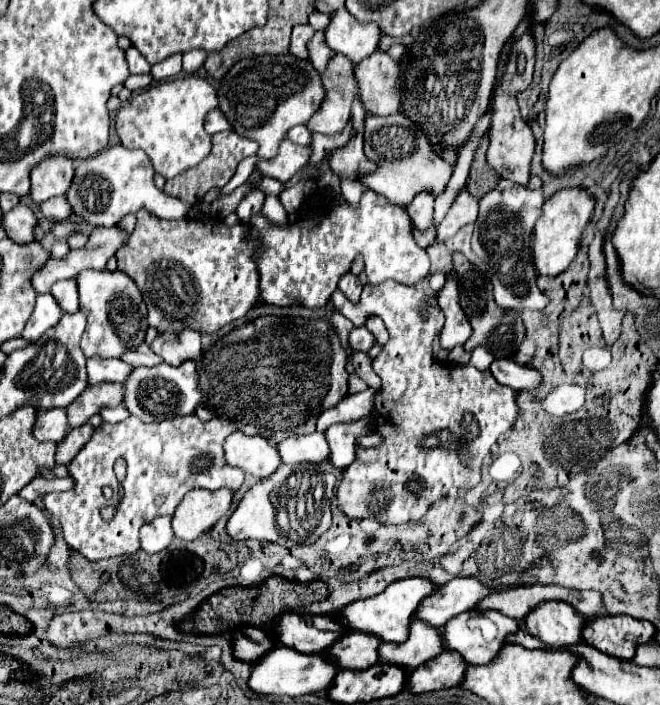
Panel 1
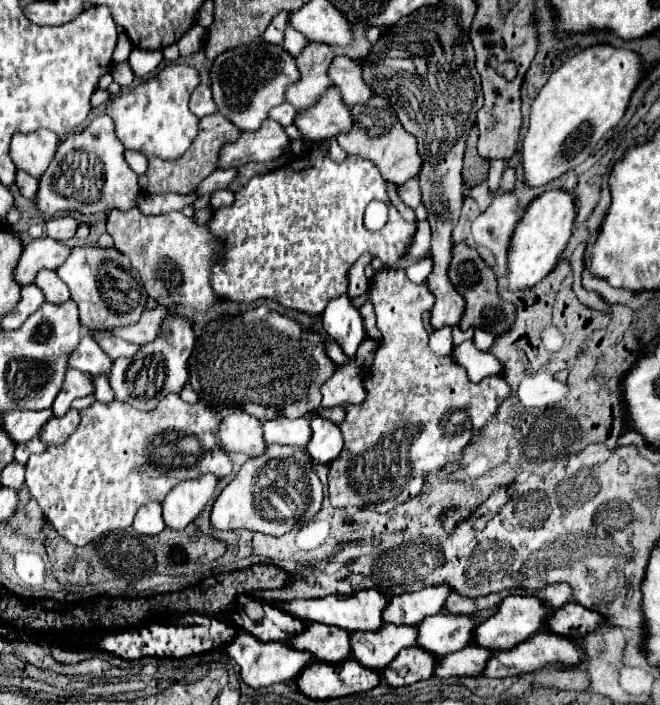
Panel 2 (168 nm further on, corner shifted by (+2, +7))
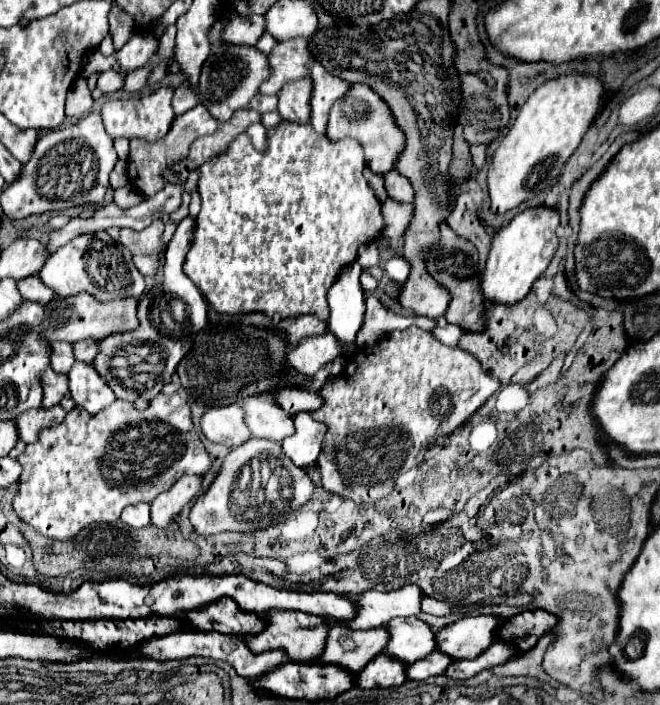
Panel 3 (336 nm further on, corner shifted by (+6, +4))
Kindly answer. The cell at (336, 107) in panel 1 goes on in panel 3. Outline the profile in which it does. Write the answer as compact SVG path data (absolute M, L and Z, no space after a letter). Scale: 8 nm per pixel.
M295 38L283 40L269 54L271 62L271 78L261 86L261 94L279 94L283 84L295 82L295 78L305 78L309 74L309 62L313 54L309 48L309 40Z

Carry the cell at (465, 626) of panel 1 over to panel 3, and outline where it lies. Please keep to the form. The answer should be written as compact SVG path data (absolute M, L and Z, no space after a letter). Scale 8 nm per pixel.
M395 618L387 624L387 630L391 640L385 654L393 658L413 664L435 652L435 630L419 618Z

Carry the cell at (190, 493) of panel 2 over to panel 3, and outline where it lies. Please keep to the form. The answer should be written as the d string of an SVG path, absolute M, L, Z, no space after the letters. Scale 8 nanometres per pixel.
M183 476L167 492L161 492L151 502L151 524L167 528L175 516L199 494L201 476Z

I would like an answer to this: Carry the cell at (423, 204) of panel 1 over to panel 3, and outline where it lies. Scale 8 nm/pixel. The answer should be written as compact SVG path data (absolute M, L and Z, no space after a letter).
M391 170L383 178L385 178L385 190L387 190L389 198L395 198L399 202L413 202L415 200L411 182L405 176L401 176L397 170Z

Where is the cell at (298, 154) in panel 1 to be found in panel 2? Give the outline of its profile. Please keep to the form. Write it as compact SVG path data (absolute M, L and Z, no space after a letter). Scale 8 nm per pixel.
M267 117L257 131L241 131L239 139L233 143L225 143L219 149L217 167L231 169L245 165L249 161L273 161L283 155L289 147L289 137L283 127Z

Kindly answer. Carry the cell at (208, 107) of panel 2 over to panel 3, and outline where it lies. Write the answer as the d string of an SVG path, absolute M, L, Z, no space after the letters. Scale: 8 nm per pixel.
M179 86L173 96L173 110L175 114L185 114L187 110L195 108L199 104L199 94L191 90L189 86Z

